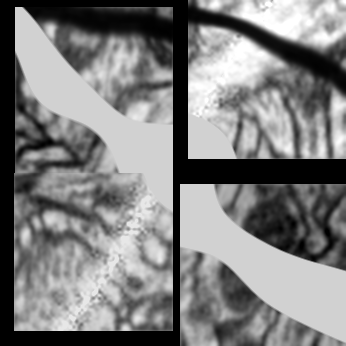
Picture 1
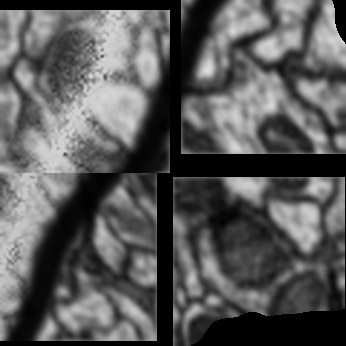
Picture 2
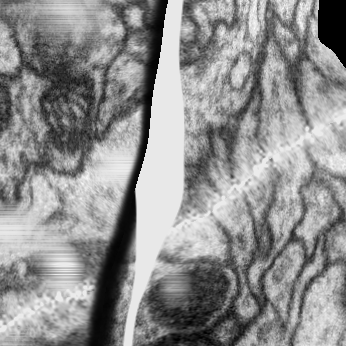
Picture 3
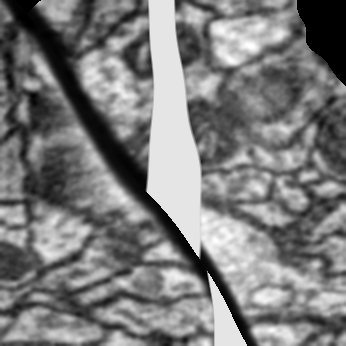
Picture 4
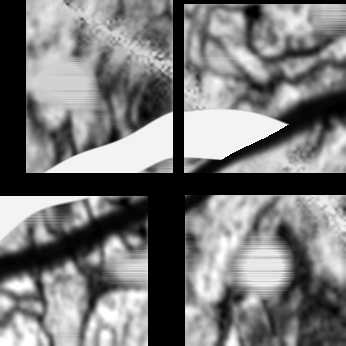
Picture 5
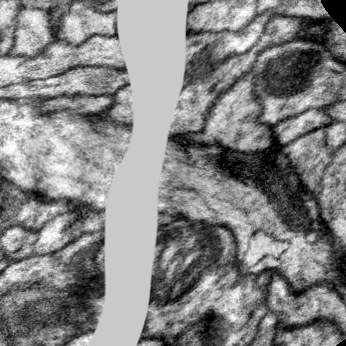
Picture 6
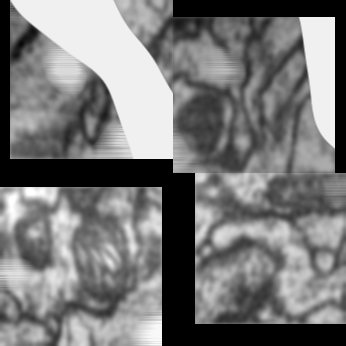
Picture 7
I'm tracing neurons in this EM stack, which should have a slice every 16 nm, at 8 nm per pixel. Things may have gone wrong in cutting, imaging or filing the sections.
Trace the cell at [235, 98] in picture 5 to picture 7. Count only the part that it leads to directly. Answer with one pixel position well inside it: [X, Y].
[324, 229]

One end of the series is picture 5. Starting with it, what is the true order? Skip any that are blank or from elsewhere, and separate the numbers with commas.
5, 2, 1, 4, 3, 6, 7

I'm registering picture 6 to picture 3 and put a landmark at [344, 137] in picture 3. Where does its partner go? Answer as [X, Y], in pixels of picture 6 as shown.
[14, 24]

